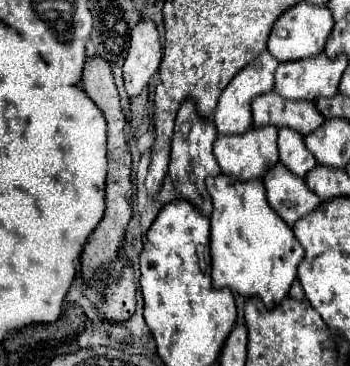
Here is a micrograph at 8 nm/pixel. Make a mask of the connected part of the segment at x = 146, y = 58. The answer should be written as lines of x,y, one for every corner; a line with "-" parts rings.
141,19
131,33
129,55
123,65
125,89
129,97
139,95
139,91
149,83
151,75
157,73
161,63
161,43
157,25
151,19

